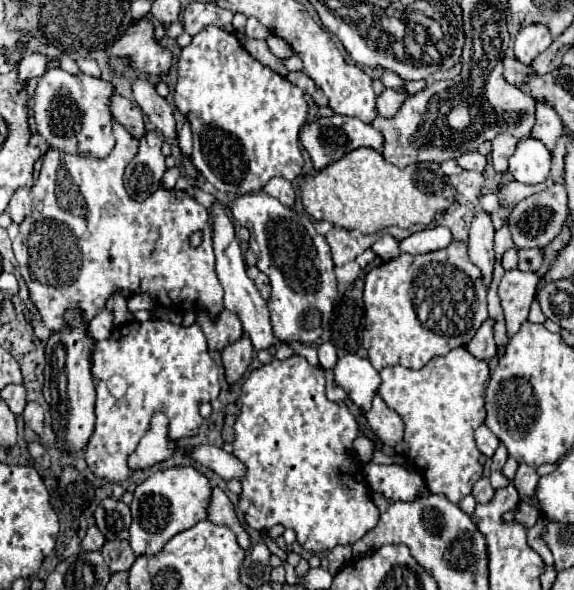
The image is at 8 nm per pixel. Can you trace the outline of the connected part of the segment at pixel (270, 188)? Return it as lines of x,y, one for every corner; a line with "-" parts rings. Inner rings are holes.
273,177
273,179
265,185
263,191
265,191
267,195
279,199
285,207
293,207
293,205
295,205
295,189
293,189
293,185
291,185
287,179
283,179
283,177

